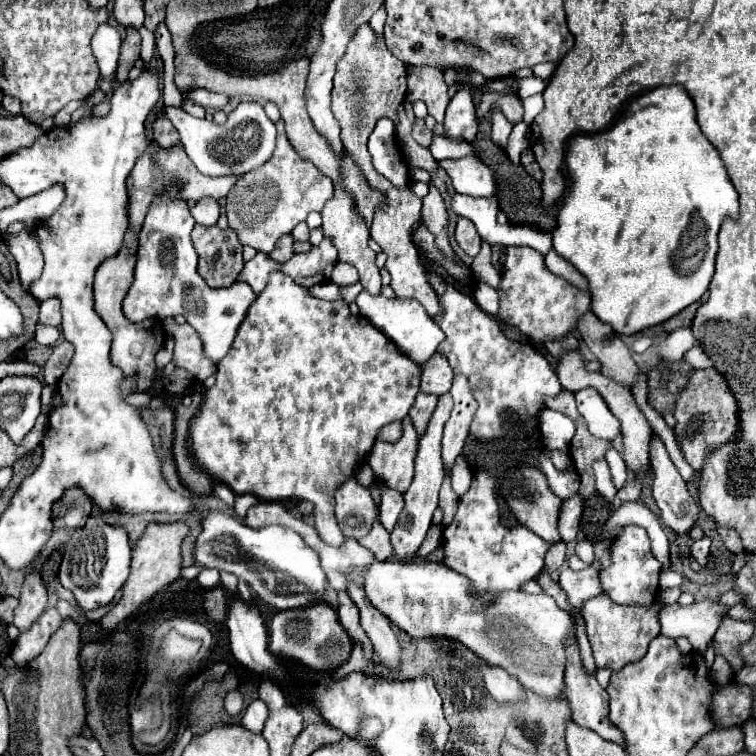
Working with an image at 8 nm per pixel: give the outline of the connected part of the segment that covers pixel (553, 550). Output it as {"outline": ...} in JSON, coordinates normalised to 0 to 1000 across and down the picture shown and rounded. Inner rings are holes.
{"outline":[[[738,717],[733,722],[728,722],[722,738],[720,738],[720,757],[735,757],[738,751],[743,751],[743,746],[749,743],[749,720],[746,717]]]}

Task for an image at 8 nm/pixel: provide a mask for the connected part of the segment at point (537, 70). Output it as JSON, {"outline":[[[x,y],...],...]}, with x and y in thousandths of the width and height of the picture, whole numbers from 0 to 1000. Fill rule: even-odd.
{"outline":[[[730,82],[709,85],[709,87],[704,87],[704,95],[706,95],[706,101],[717,103],[720,108],[725,108],[725,106],[728,106],[728,101],[730,101],[730,95],[733,95],[733,85],[730,85]]]}

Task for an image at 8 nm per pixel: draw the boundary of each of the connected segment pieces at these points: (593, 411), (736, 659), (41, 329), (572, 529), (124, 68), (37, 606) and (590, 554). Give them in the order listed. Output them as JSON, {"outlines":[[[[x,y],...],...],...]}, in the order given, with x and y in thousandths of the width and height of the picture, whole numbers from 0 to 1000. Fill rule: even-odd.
{"outlines":[[[[770,513],[767,519],[762,519],[762,532],[765,532],[767,548],[778,558],[780,571],[788,579],[796,579],[796,582],[823,579],[823,566],[817,553],[804,542],[802,532],[796,529],[788,513]]],[[[958,817],[958,823],[952,825],[952,831],[944,839],[947,865],[955,865],[968,878],[971,889],[976,889],[984,881],[984,873],[979,868],[979,854],[992,847],[995,836],[997,836],[995,823],[979,823],[979,820]]],[[[49,427],[45,448],[50,455],[70,459],[79,446],[79,437],[75,433],[69,433]]],[[[766,655],[757,656],[754,661],[746,661],[741,690],[738,690],[738,701],[746,717],[762,714],[767,685],[770,685],[770,672],[772,672],[772,664]]],[[[175,37],[167,40],[167,50],[161,56],[159,66],[159,79],[156,79],[156,93],[153,93],[153,108],[167,108],[169,95],[175,93],[177,82],[185,77],[185,45]]],[[[40,759],[29,775],[26,799],[19,807],[19,828],[26,836],[34,836],[48,823],[48,817],[58,810],[61,791],[63,786],[61,786],[53,759]]],[[[775,712],[767,714],[767,717],[762,720],[762,735],[765,735],[767,741],[772,741],[775,746],[783,746],[783,741],[786,741],[786,720],[778,717]]]]}

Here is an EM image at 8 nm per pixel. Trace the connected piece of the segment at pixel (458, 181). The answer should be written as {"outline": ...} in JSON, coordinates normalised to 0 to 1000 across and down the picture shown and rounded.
{"outline":[[[630,206],[595,209],[579,217],[593,228],[606,257],[619,257],[627,262],[656,259],[656,235],[651,225],[640,220]]]}

